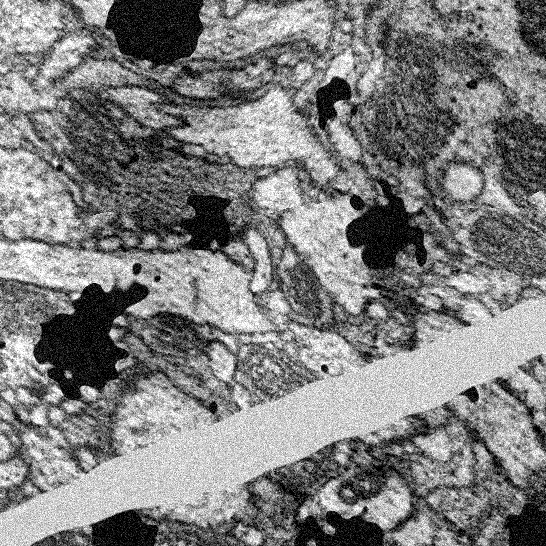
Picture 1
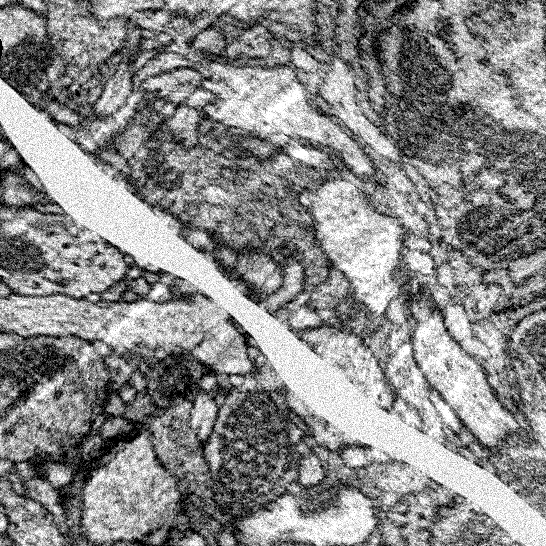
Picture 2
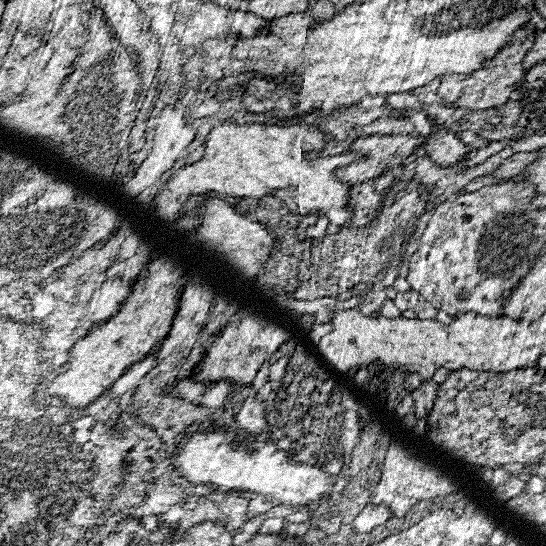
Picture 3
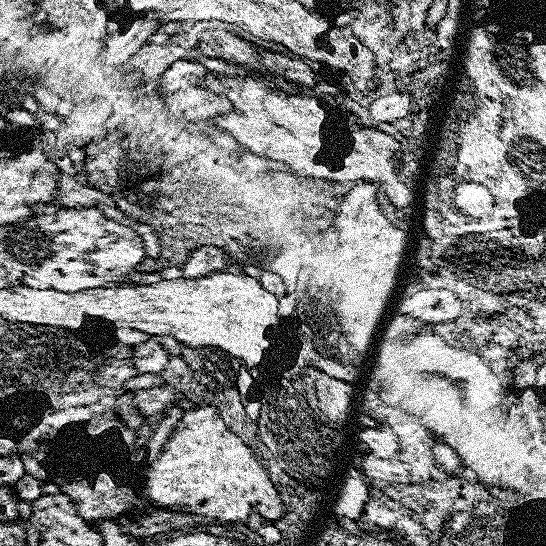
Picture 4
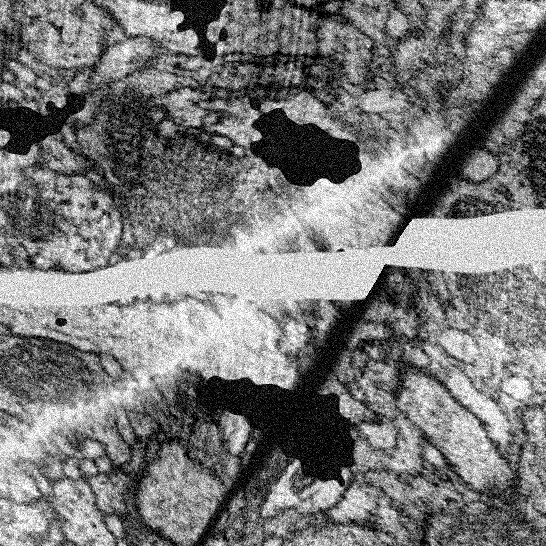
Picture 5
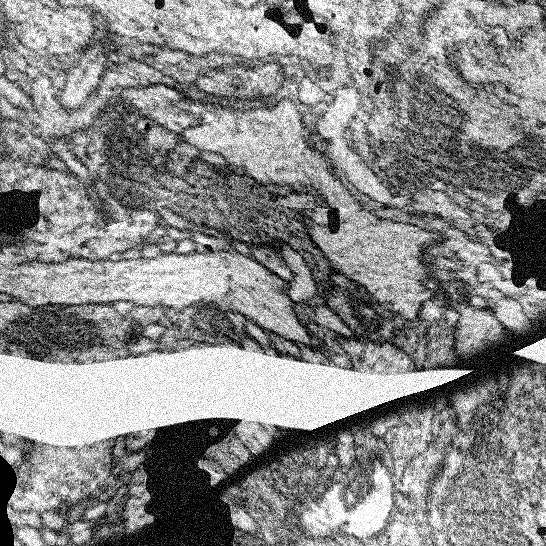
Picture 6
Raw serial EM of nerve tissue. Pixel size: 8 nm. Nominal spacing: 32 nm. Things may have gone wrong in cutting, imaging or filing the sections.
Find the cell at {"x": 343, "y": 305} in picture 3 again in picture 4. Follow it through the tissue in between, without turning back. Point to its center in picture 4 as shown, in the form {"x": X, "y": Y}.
{"x": 272, "y": 283}

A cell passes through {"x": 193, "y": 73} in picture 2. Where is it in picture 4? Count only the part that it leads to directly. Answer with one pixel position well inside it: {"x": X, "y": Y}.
{"x": 183, "y": 85}

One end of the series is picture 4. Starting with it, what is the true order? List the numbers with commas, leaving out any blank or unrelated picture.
4, 5, 1, 6, 2, 3

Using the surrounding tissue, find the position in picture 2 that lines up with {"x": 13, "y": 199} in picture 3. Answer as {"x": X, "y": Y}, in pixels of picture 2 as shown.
{"x": 525, "y": 197}

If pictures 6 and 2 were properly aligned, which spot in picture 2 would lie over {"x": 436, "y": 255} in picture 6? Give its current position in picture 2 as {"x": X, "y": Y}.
{"x": 414, "y": 253}

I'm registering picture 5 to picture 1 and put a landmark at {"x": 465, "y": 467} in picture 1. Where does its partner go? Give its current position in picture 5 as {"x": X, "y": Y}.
{"x": 408, "y": 454}

